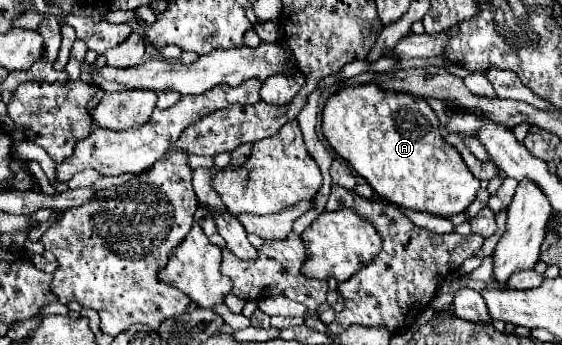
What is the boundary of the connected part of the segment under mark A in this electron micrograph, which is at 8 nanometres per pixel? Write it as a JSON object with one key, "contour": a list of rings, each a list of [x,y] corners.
{"contour":[[[376,84],[344,86],[330,94],[324,104],[322,134],[328,144],[356,170],[356,174],[360,174],[372,186],[378,196],[396,206],[448,218],[464,212],[478,194],[480,180],[474,178],[474,174],[468,170],[460,152],[442,138],[440,120],[422,98],[386,92]]]}

